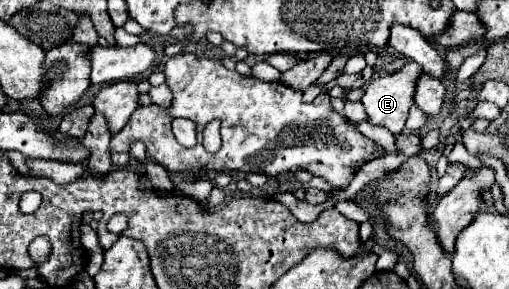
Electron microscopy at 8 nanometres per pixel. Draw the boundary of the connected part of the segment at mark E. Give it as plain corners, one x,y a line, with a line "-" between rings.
406,62
398,72
394,74
386,74
380,78
374,78
372,82
368,82
364,96
360,98
360,102
364,104
368,122
374,126
386,126
392,134
400,134
404,128
404,122
408,118
408,108
412,106
412,96
414,96
414,84
416,78
422,74
422,68
416,62

